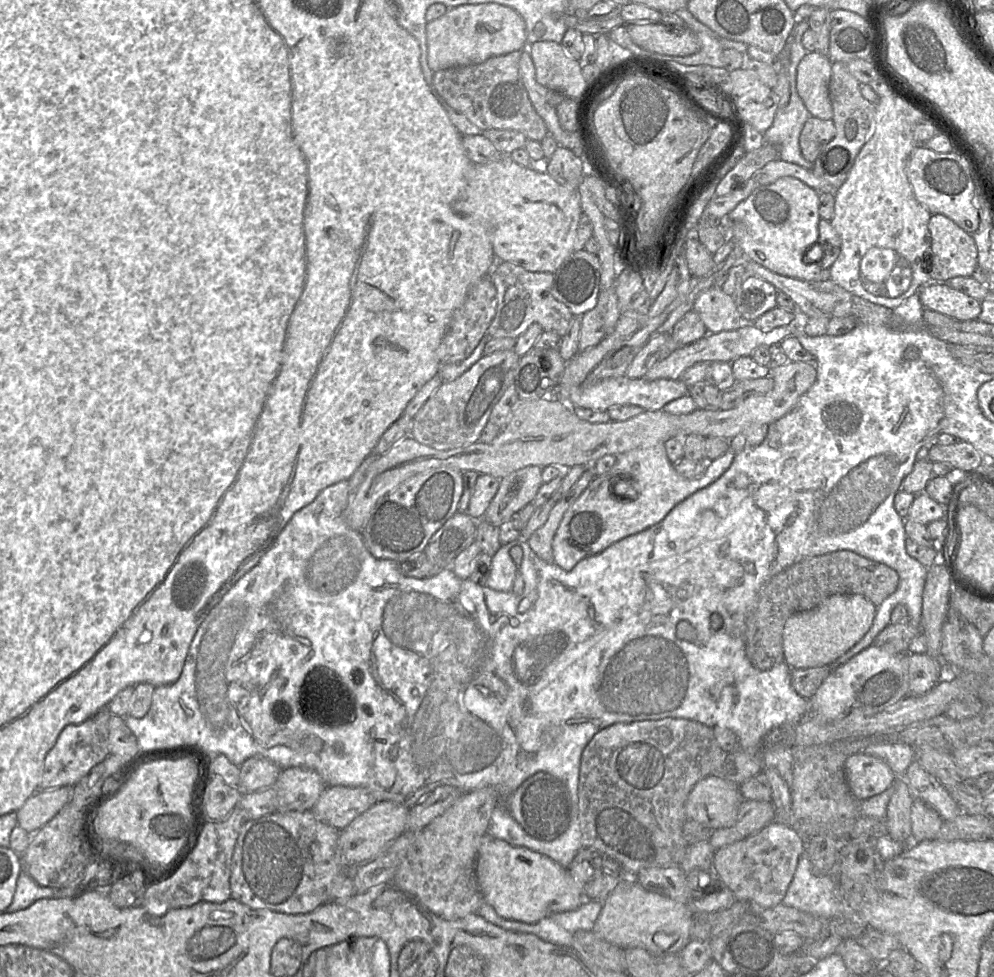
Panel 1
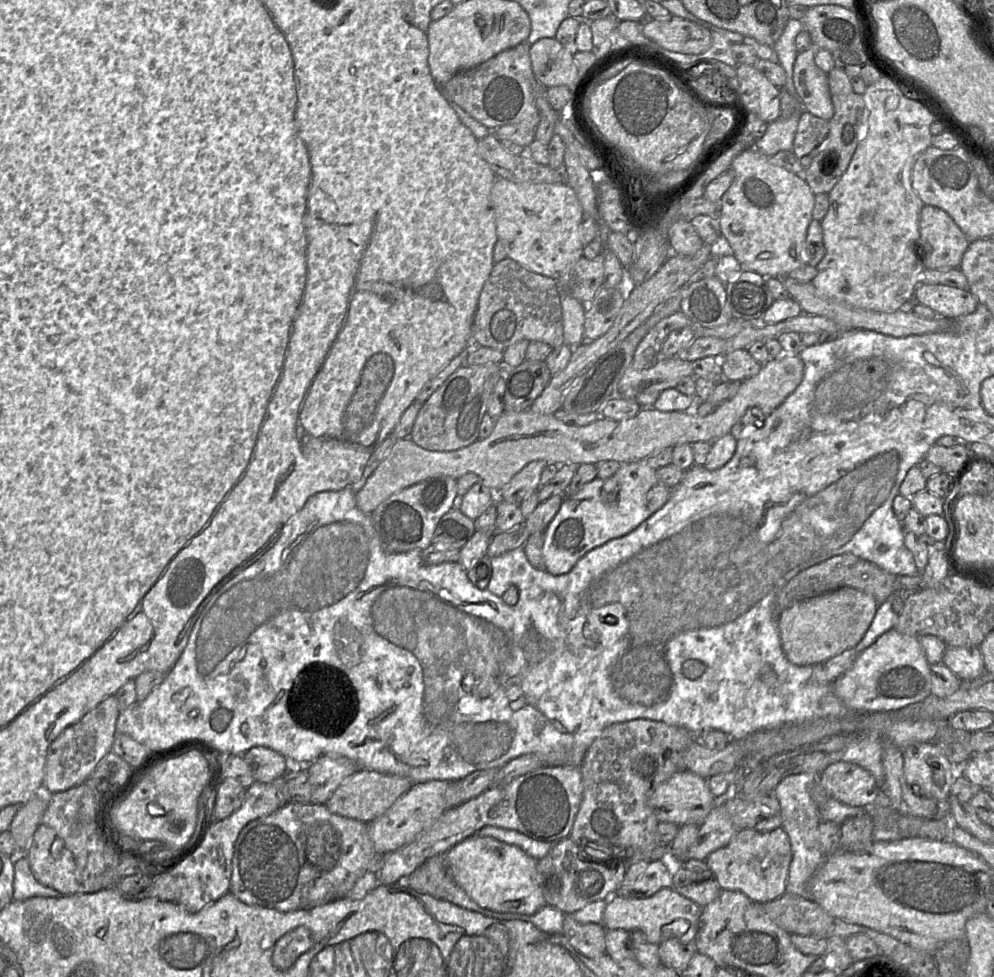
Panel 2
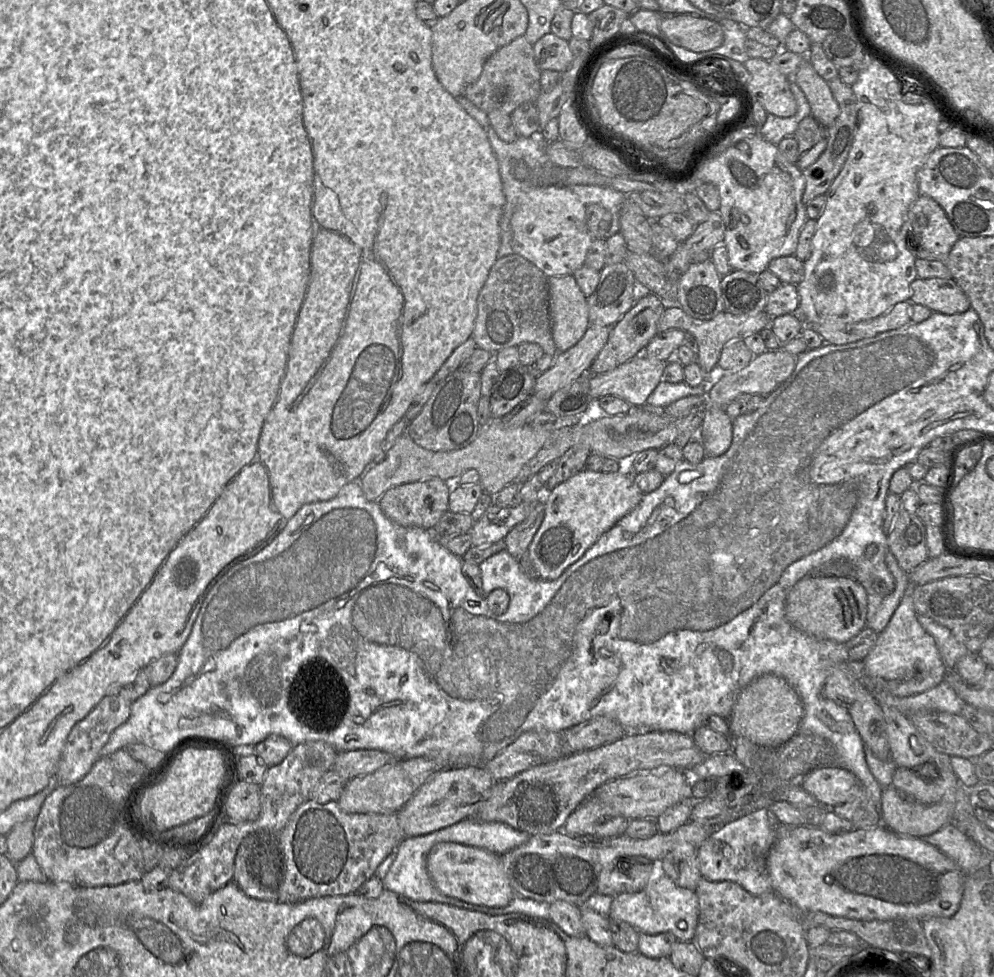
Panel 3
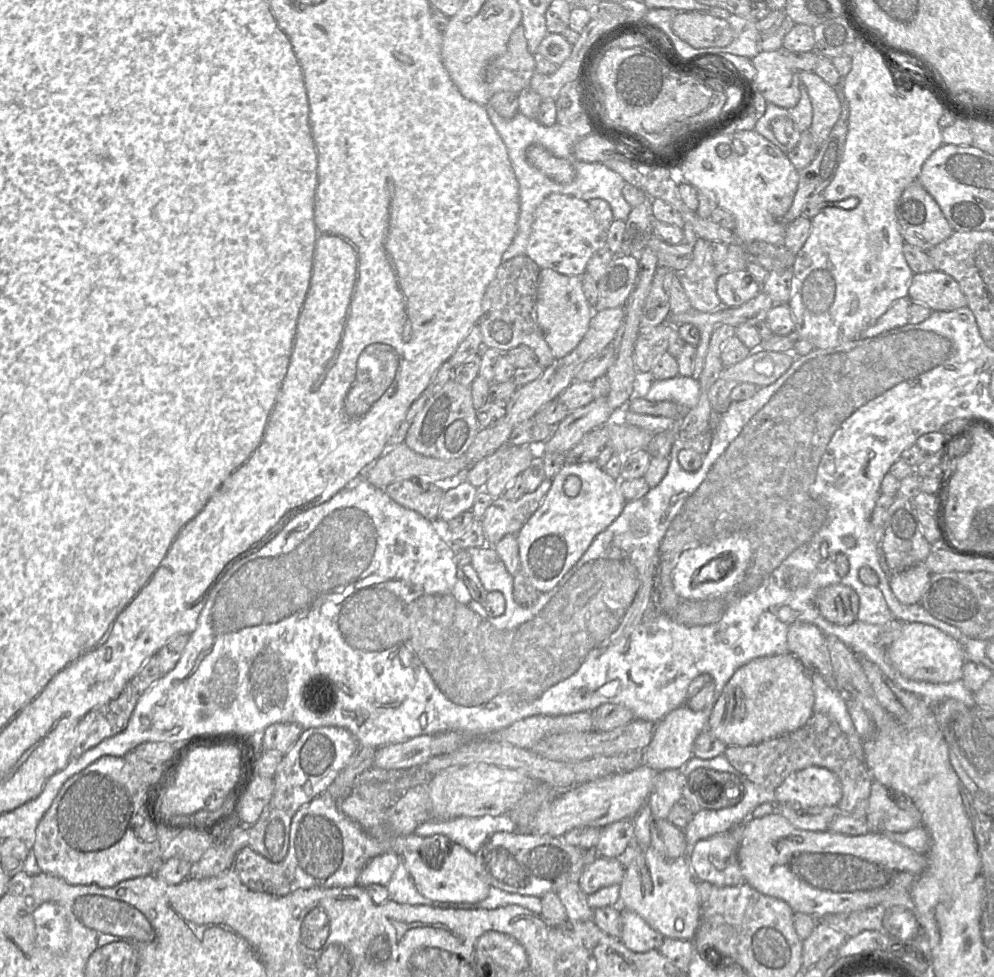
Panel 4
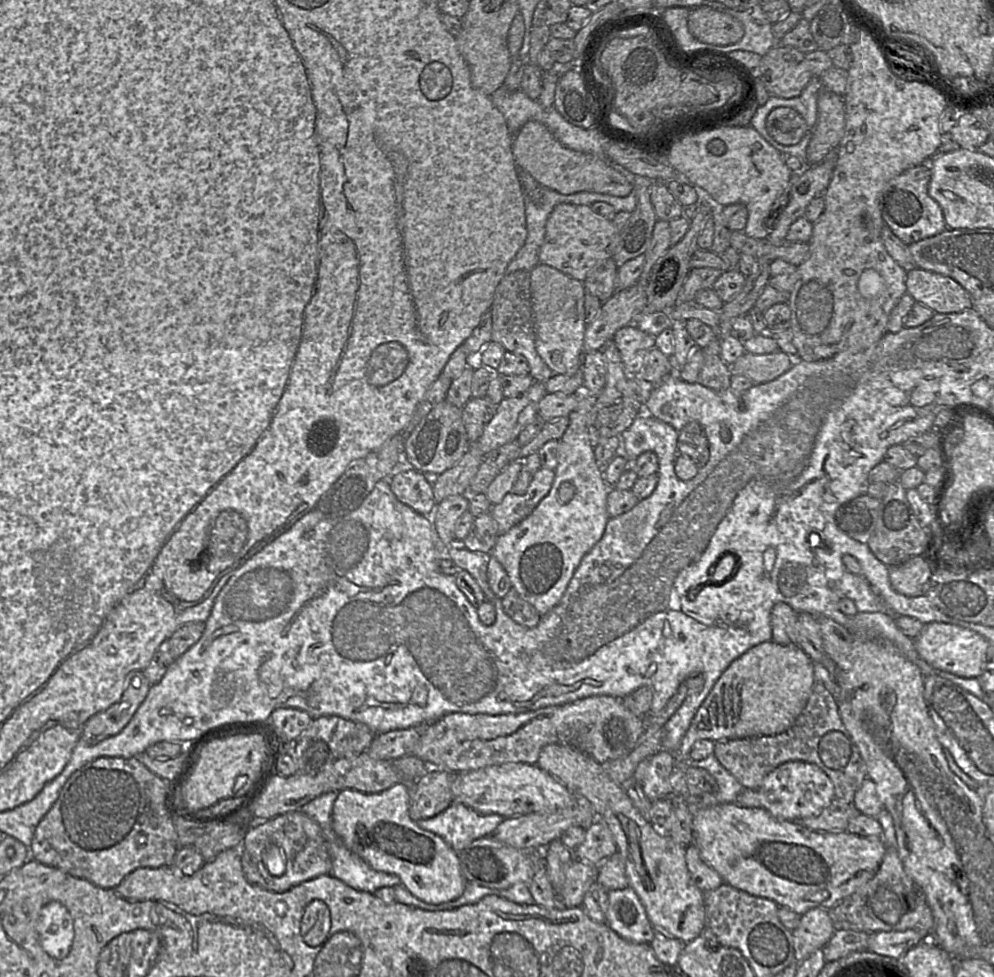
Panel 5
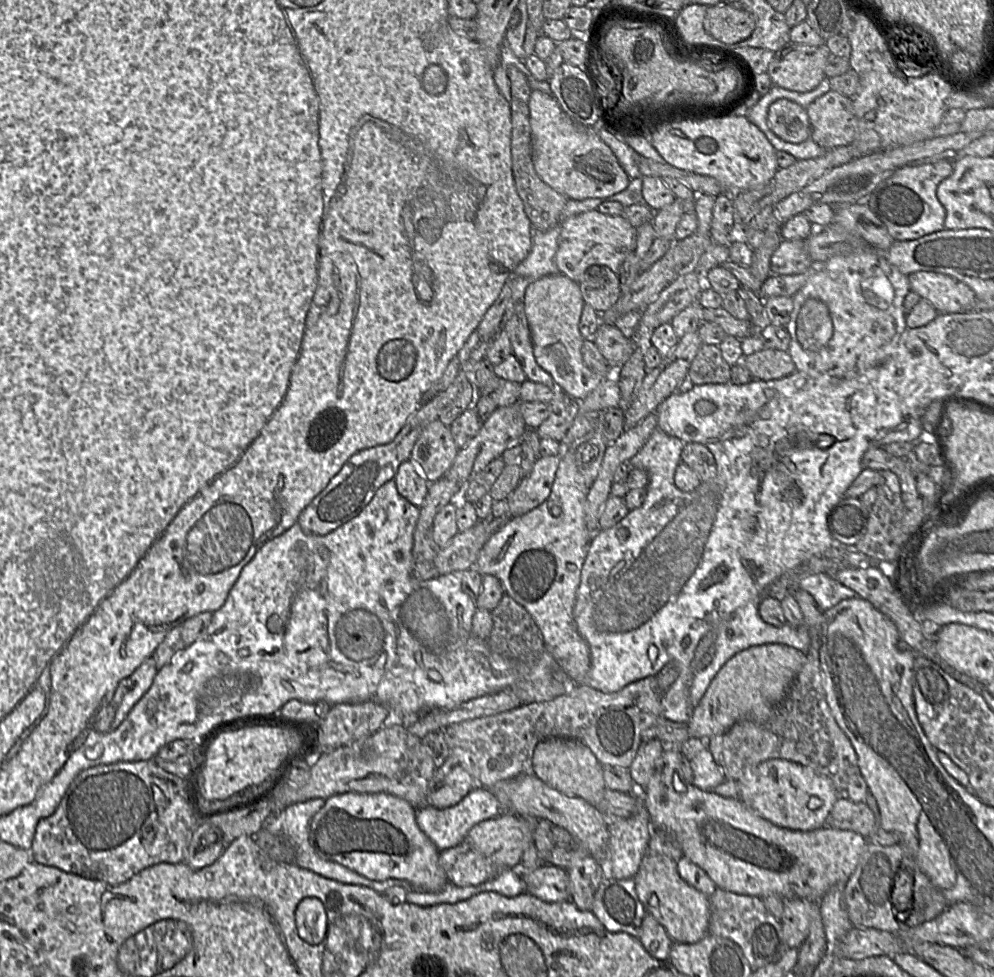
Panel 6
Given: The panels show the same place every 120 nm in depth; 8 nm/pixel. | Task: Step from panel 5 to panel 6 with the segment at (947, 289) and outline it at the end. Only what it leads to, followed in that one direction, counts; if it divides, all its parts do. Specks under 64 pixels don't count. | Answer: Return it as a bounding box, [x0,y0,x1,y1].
[908,271,976,313]

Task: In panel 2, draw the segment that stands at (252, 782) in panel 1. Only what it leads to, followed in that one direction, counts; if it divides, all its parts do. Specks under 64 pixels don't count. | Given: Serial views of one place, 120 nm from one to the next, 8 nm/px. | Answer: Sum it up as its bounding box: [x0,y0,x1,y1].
[243,746,290,782]

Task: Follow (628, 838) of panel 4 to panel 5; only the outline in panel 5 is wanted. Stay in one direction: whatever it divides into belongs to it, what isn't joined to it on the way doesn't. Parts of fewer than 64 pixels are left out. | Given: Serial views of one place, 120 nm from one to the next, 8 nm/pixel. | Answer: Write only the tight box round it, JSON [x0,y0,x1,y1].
[573,821,618,865]

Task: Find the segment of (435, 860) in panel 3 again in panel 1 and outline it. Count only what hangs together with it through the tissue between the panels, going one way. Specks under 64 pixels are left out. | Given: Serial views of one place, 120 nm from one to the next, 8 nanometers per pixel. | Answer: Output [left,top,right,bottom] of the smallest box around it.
[475,834,588,923]

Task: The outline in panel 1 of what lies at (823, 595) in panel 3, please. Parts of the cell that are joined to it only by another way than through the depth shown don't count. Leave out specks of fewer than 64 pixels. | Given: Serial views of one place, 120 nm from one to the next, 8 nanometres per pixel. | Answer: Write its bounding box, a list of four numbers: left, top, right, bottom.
[783,594,877,669]

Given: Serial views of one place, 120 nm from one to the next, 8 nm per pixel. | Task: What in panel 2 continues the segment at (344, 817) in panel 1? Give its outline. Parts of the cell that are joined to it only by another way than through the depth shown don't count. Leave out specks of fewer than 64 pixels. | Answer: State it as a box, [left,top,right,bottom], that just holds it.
[325,769,413,823]

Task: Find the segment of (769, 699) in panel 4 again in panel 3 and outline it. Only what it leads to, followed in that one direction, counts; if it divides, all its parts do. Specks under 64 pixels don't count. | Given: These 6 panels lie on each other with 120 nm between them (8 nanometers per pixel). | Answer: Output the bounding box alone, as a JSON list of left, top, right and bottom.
[728,674,803,747]

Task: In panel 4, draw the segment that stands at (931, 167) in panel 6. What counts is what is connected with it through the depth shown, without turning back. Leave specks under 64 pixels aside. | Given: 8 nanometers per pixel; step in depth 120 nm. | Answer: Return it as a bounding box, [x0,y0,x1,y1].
[895,180,954,251]

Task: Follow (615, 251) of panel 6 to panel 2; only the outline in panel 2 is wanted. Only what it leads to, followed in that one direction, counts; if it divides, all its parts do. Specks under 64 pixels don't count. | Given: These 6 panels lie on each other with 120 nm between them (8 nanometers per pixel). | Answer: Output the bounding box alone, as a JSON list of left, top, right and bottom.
[490,177,585,280]

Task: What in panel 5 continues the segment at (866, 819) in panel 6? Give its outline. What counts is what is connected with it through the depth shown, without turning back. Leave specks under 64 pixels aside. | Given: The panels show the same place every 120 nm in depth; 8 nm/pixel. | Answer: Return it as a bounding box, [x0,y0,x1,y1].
[799,798,860,832]

